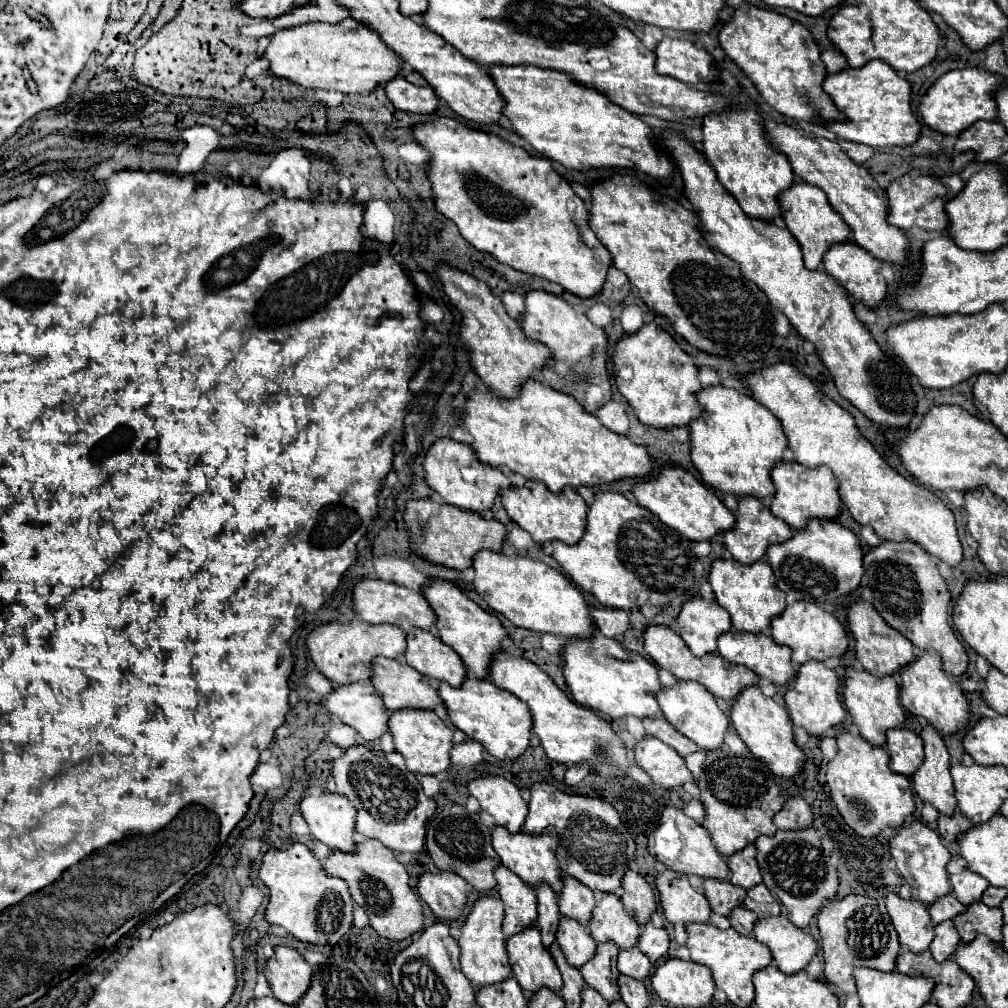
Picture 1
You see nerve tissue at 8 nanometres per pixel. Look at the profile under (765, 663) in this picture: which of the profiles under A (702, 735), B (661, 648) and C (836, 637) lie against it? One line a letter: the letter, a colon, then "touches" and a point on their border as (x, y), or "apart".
A: apart
B: touches (737, 664)
C: touches (781, 643)

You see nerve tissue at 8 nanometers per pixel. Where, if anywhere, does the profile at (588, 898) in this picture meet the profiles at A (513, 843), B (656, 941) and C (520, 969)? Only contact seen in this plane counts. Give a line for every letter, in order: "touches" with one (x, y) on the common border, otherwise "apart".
A: touches (561, 884)
B: apart
C: apart

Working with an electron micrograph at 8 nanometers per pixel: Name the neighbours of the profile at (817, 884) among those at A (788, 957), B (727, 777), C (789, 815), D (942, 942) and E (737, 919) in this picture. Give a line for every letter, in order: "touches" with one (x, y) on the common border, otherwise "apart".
A: touches (793, 923)
B: touches (766, 835)
C: touches (794, 828)
D: apart
E: apart

